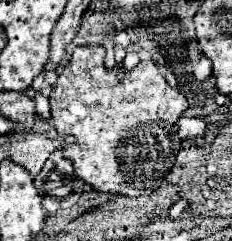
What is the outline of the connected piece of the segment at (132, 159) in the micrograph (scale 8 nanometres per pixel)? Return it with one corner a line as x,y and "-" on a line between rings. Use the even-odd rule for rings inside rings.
101,45
75,49
53,85
51,123
57,133
77,139
63,149
63,157
73,163
75,175
99,193
127,197
155,193
157,201
173,205
176,200
167,198
169,192
162,190
168,185
163,177
177,163
178,155
165,155
165,131
177,131
177,121
189,107
187,99
167,85
151,59
141,61
129,75
121,71
121,65
107,69
103,59

